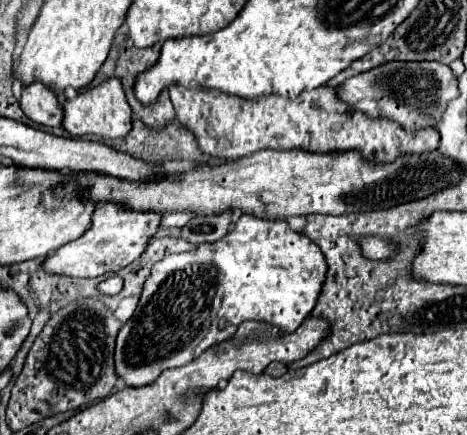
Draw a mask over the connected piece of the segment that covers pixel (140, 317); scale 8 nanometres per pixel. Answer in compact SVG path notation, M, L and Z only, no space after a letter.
M240 216L236 230L224 240L200 244L190 252L168 256L152 266L152 274L144 284L134 316L122 326L116 338L114 366L116 376L130 388L152 384L166 368L186 366L204 350L232 338L244 320L260 320L276 324L284 332L294 332L312 312L326 274L322 252L304 234L288 228L284 220L260 220L256 216Z

